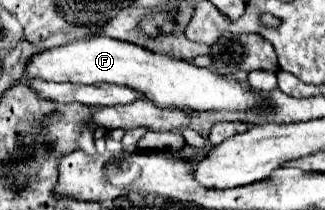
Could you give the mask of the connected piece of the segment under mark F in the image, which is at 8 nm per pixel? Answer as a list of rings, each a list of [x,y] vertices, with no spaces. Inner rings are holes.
[[[92,36],[86,40],[76,40],[56,48],[48,48],[34,54],[26,64],[26,78],[48,80],[48,82],[72,82],[72,84],[96,84],[114,82],[132,86],[158,106],[174,106],[180,110],[250,110],[262,102],[250,92],[242,82],[218,76],[208,68],[196,68],[188,62],[148,52],[142,46],[106,38]]]

